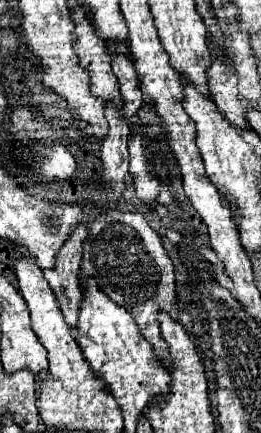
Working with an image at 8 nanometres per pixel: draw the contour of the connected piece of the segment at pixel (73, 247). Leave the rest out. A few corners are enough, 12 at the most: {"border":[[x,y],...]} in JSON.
{"border":[[87,220],[63,244],[43,276],[69,328],[79,324],[79,260]]}

